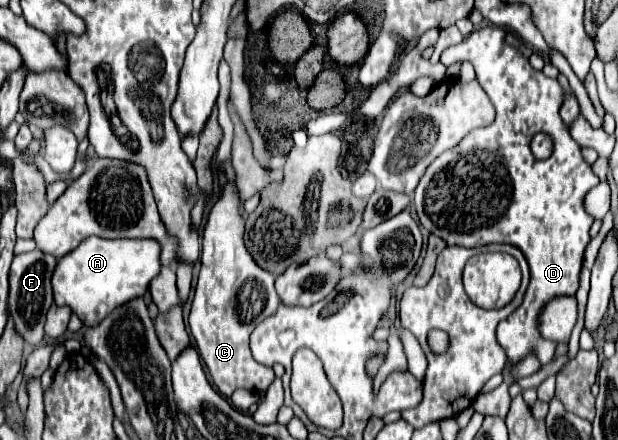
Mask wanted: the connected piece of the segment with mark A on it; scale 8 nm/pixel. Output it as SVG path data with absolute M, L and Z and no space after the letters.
M90 236L70 254L58 260L52 276L54 302L70 306L86 328L98 326L116 306L140 298L150 290L152 278L160 274L160 244L144 240L106 240Z

